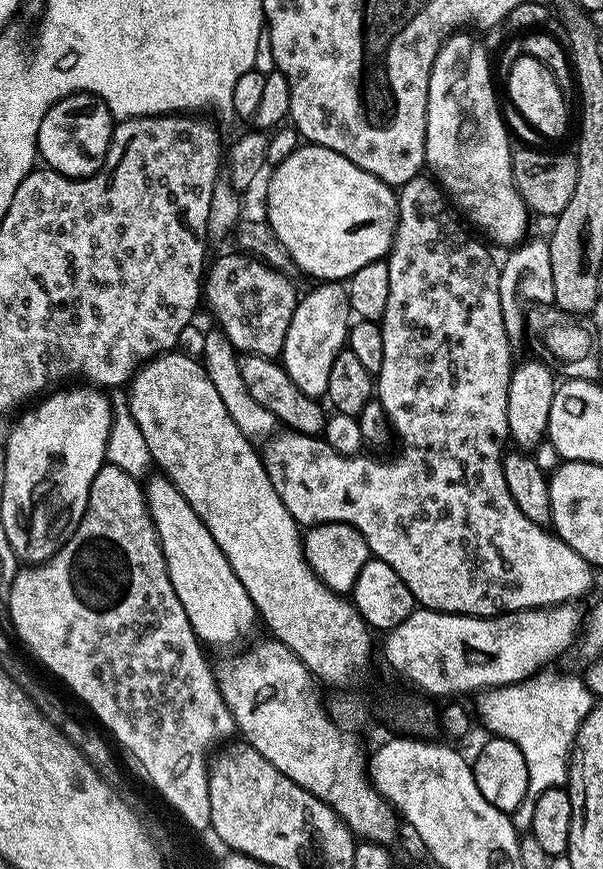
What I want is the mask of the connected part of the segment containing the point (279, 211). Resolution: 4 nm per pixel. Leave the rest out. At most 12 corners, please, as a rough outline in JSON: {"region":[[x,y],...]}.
{"region":[[321,144],[273,167],[266,221],[313,281],[396,236],[393,185]]}

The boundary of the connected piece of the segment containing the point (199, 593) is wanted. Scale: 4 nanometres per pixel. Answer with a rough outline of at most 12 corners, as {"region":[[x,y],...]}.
{"region":[[163,474],[148,513],[196,639],[258,628],[246,586]]}

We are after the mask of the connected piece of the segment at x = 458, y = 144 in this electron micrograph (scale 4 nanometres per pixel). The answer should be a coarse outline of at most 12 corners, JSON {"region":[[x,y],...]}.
{"region":[[490,52],[430,70],[424,163],[493,245],[529,235]]}

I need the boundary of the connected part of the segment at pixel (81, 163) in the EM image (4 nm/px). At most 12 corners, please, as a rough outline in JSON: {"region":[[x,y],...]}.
{"region":[[88,90],[51,104],[39,159],[92,176],[108,153],[112,111]]}

